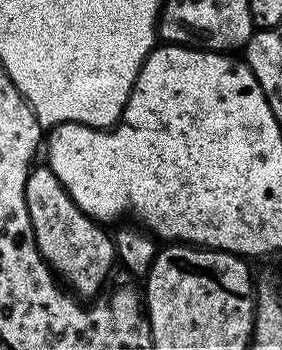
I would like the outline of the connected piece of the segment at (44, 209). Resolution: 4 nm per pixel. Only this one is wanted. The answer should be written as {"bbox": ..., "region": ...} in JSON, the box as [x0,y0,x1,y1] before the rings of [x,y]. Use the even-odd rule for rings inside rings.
{"bbox":[25,167,118,298],"region":[[[34,167],[30,171],[29,180],[25,184],[25,201],[33,237],[46,264],[64,283],[65,280],[69,283],[67,288],[70,293],[81,298],[96,297],[102,291],[106,283],[104,280],[108,278],[113,264],[115,268],[118,263],[112,235],[108,231],[105,233],[98,221],[81,213],[59,178],[55,178],[48,167]]]}

